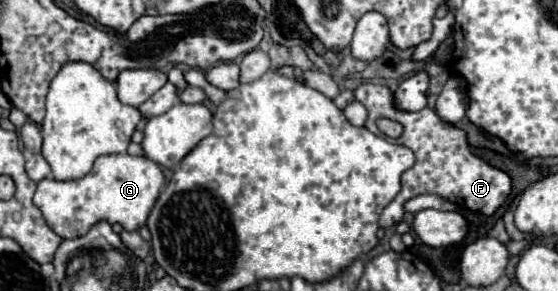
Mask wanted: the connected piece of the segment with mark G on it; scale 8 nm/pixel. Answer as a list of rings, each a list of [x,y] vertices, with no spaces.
[[[125,152],[99,156],[85,178],[63,182],[55,178],[41,180],[33,202],[45,214],[49,228],[61,238],[79,238],[101,220],[107,220],[109,224],[119,222],[125,230],[139,230],[147,222],[149,210],[153,208],[163,184],[165,178],[159,164],[145,156],[129,156]]]

